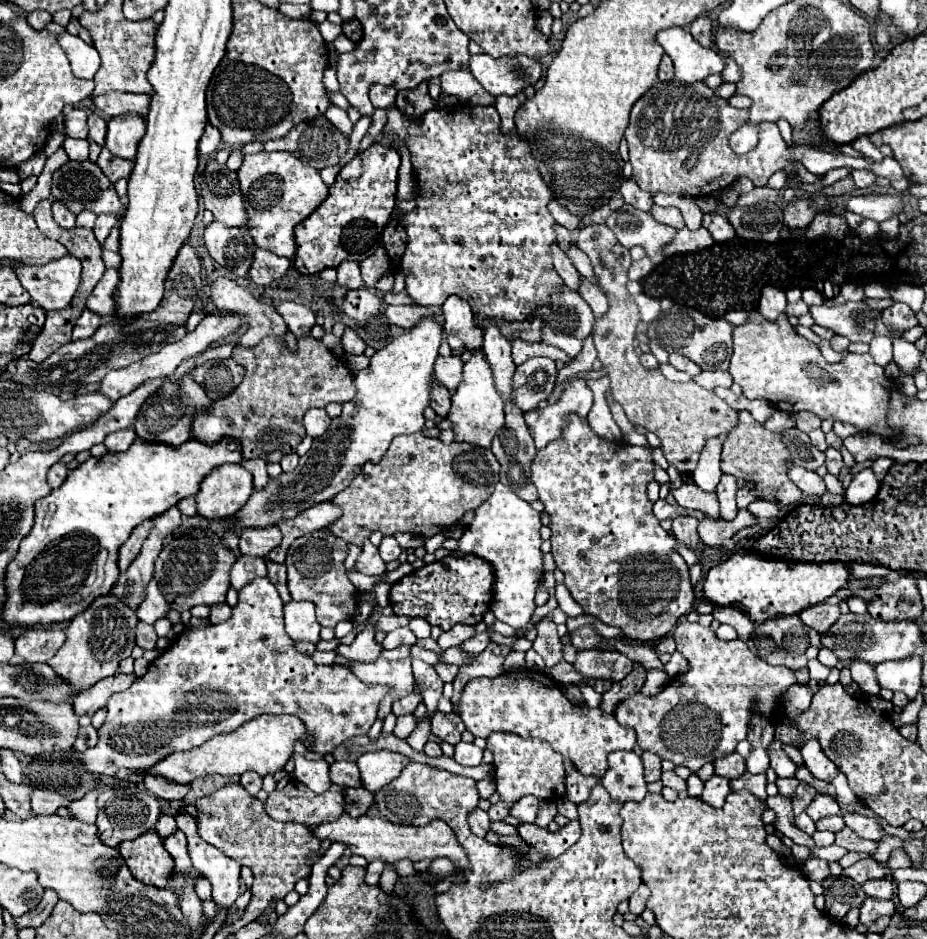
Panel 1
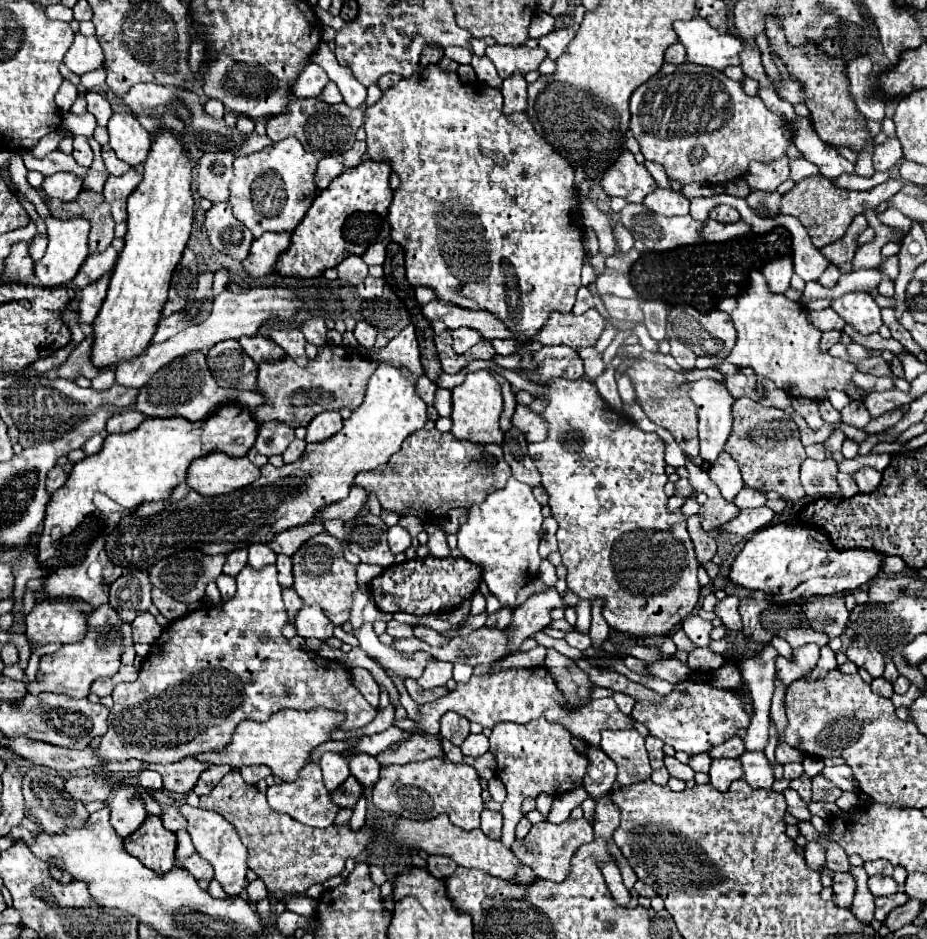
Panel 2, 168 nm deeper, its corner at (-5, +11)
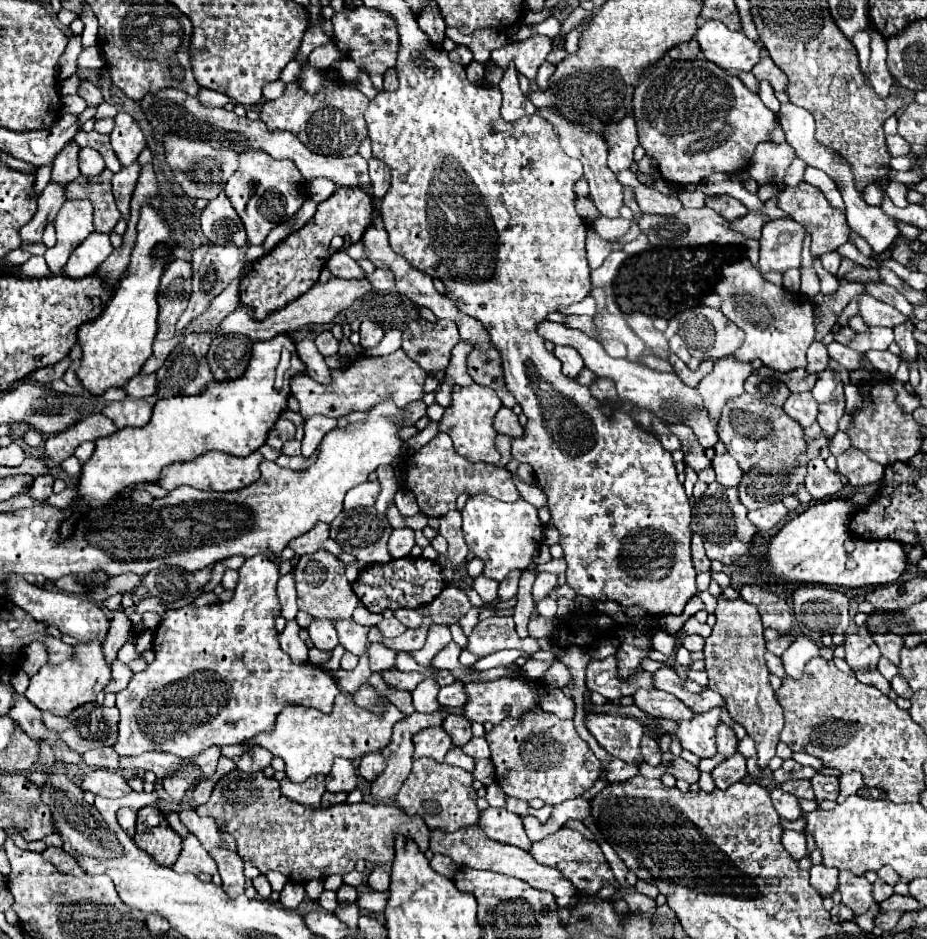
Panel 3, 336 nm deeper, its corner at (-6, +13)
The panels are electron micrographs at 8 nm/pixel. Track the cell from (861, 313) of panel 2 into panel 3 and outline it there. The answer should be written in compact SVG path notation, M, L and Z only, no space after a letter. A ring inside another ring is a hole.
M867 293L859 295L859 315L867 327L879 327L879 325L895 327L895 325L907 321L907 317L901 315L895 307L885 305L883 301L873 299Z

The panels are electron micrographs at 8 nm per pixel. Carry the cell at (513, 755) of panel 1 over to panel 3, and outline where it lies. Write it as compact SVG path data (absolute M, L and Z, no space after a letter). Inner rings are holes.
M535 709L521 719L503 719L485 735L491 747L491 761L495 765L495 781L503 787L507 797L531 801L535 797L545 803L563 803L579 797L601 775L601 763L589 745L577 735L571 719L559 719L553 713Z

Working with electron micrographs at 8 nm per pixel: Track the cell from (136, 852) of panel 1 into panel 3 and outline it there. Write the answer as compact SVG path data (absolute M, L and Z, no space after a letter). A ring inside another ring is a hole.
M143 807L137 817L135 845L153 857L155 863L171 867L181 851L181 837L169 827L157 807Z

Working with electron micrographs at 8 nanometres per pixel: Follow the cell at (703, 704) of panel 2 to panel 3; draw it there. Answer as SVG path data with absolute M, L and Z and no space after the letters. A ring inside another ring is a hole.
M721 707L709 709L707 713L697 713L691 721L679 721L673 735L679 739L683 749L695 753L697 757L713 757L717 723L721 723Z

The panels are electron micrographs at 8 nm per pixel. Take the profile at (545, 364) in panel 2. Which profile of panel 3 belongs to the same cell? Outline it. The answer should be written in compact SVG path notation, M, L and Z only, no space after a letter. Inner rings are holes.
M555 347L553 349L553 355L561 361L563 373L567 377L577 377L585 369L581 355L577 355L577 351L573 351L571 347Z

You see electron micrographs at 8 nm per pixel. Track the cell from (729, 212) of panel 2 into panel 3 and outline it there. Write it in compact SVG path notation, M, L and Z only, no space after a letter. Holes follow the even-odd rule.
M729 195L707 197L707 207L711 207L715 213L719 213L727 221L735 221L735 219L747 215L747 207Z

